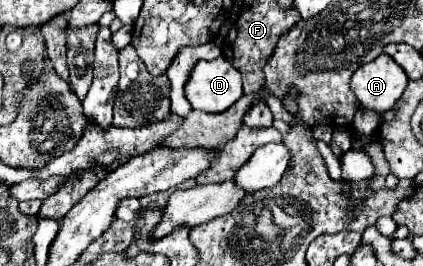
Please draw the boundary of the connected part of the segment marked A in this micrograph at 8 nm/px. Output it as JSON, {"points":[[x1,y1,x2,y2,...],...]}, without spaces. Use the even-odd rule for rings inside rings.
{"points":[[380,54,376,60,360,66,350,80,350,88,360,106,382,114,396,104,406,84,406,72,386,54]]}

